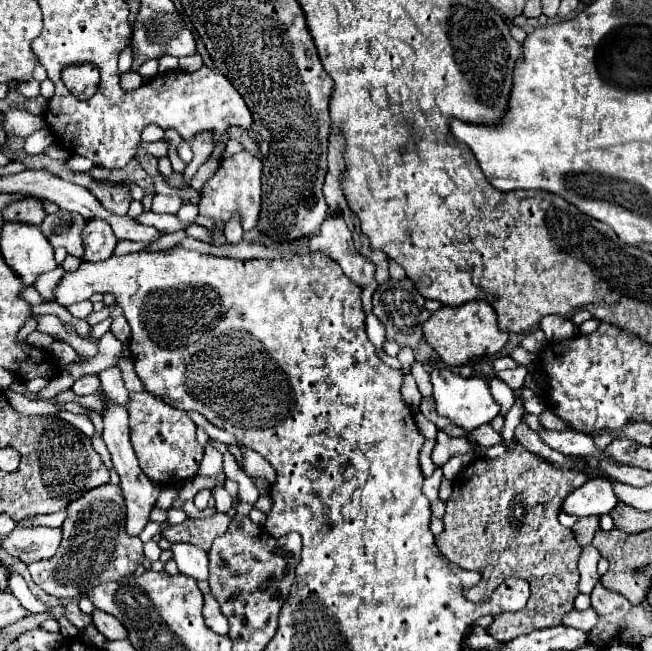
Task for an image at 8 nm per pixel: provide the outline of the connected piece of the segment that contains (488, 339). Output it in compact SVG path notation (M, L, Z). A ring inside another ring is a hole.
M486 300L484 302L466 302L464 306L454 306L454 308L442 306L428 318L422 330L424 330L426 342L438 352L438 356L448 366L462 366L474 356L498 354L508 340L508 334L504 334L504 330L498 328L496 312L492 310L492 306Z

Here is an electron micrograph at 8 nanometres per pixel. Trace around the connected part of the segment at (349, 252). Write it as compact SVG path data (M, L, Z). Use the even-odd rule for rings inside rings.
M328 216L320 230L310 238L312 252L324 252L340 264L344 274L360 288L364 288L374 278L374 264L358 254L352 244L352 232L340 216Z

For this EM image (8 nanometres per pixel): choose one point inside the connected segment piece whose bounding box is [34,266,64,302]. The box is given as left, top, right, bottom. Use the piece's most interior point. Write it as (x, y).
(46, 283)

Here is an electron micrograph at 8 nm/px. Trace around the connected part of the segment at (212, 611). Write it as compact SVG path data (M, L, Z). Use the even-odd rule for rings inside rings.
M212 594L204 596L204 620L208 624L208 628L216 634L228 634L228 620L224 618L224 614L220 612L220 604L216 602L216 598L212 598Z

